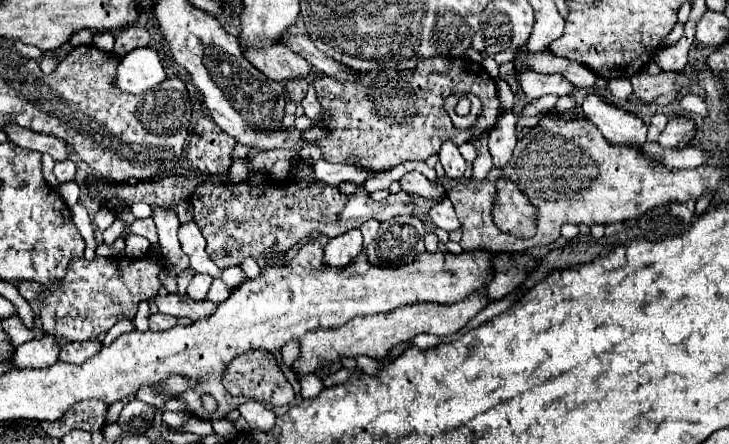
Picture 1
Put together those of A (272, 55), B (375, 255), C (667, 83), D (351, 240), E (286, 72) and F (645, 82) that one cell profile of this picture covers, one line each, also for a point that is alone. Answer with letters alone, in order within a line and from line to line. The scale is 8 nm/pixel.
A E
B
C F
D

